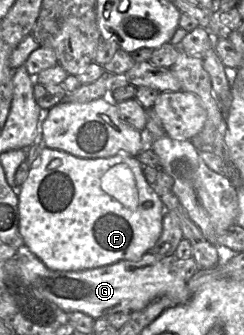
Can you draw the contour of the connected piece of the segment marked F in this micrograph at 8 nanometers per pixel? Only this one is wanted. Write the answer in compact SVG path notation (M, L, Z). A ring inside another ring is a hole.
M42 148L39 165L30 169L29 174L23 184L18 188L18 214L19 214L19 233L23 239L24 246L28 251L37 257L47 268L53 271L81 271L94 269L97 267L111 265L120 261L137 261L155 245L162 231L162 218L166 213L164 205L152 186L143 177L143 166L135 157L129 155L114 155L106 158L79 158L61 150ZM113 166L129 167L133 174L133 180L138 192L137 206L135 209L128 209L116 199L105 193L100 185L103 174ZM145 202L151 202L150 208L144 208Z

